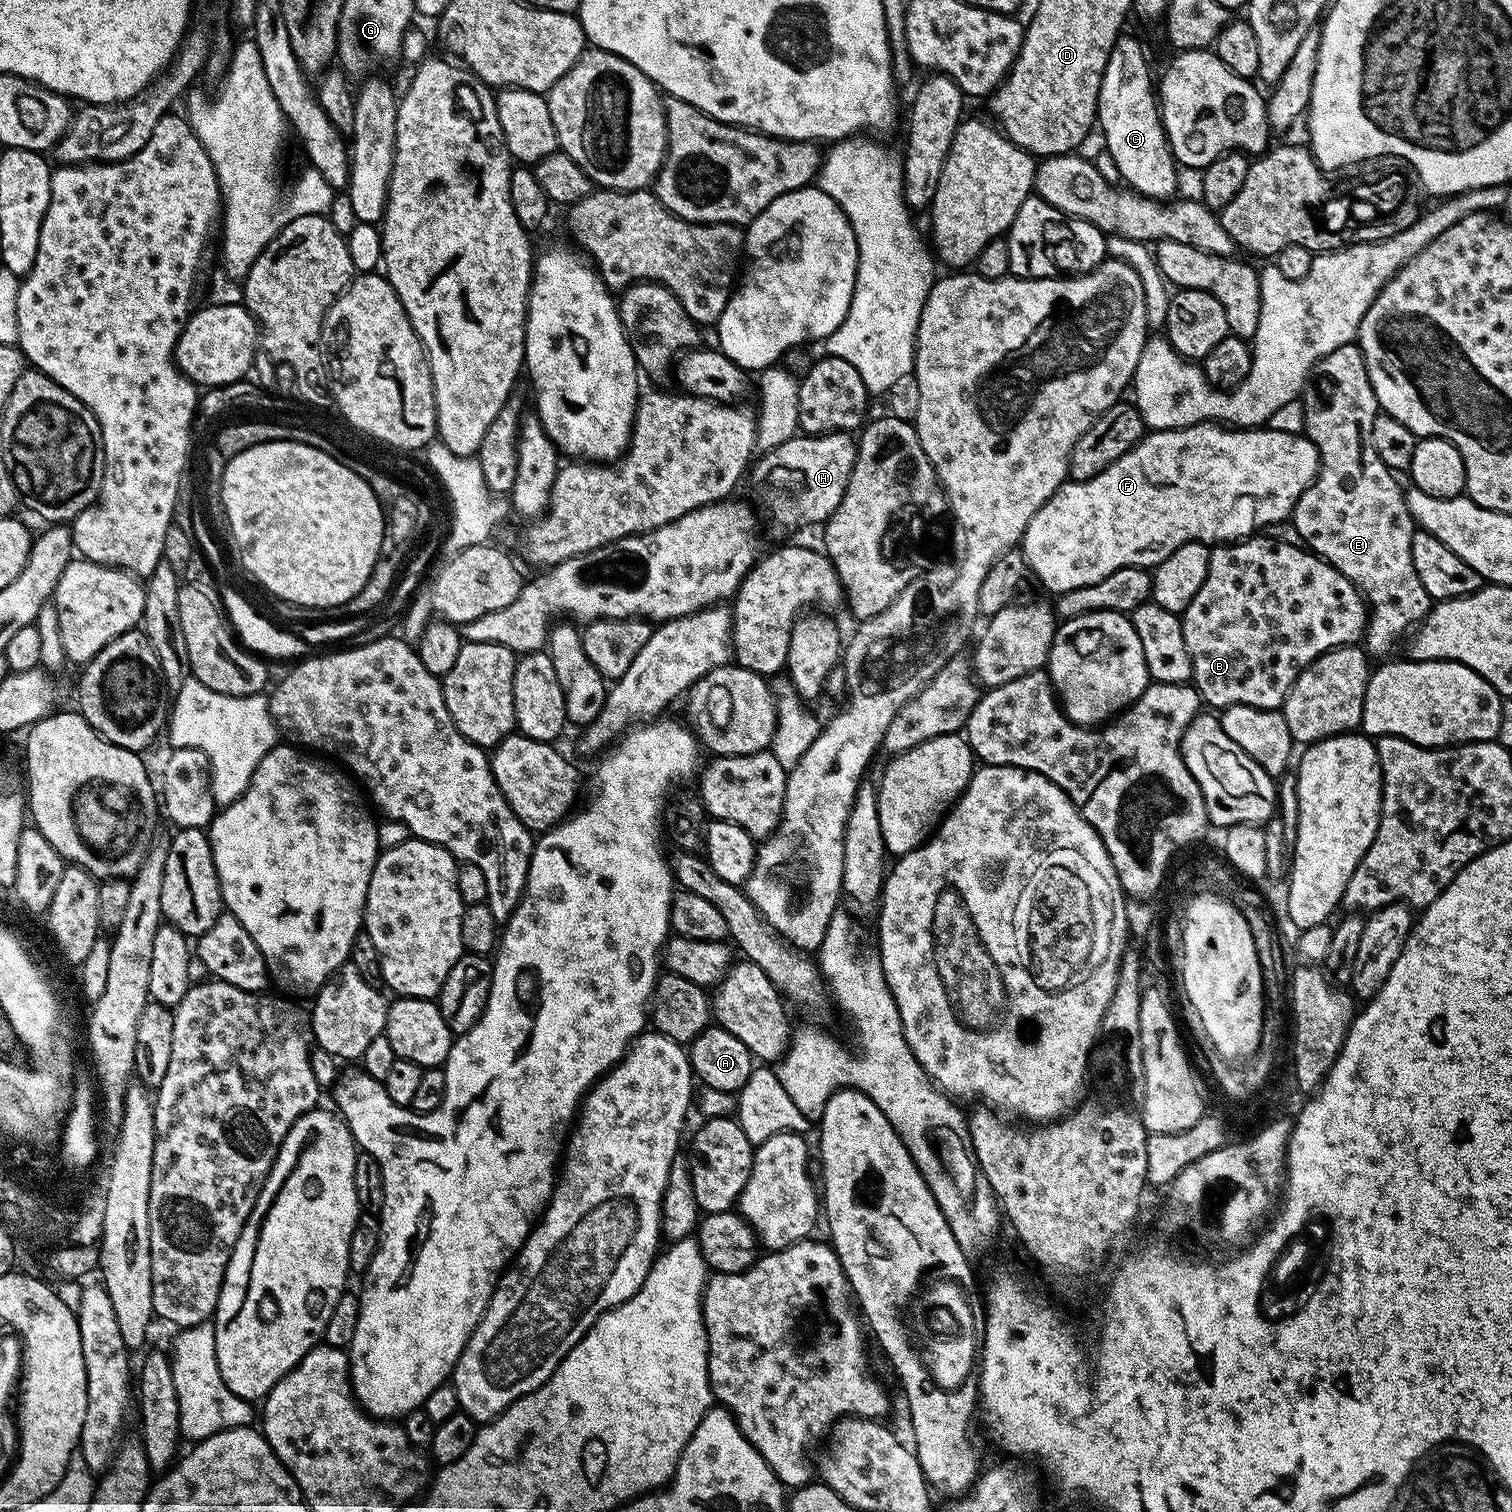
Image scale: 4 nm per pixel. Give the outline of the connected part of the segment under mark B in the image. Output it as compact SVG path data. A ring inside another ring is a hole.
M1253 534L1213 547L1208 553L1206 582L1202 582L1182 614L1180 625L1192 659L1191 683L1200 693L1201 701L1212 710L1235 704L1283 709L1284 699L1298 674L1310 662L1332 648L1359 645L1368 627L1370 609L1364 597L1333 564L1327 564L1299 543L1287 544L1264 535L1268 534Z

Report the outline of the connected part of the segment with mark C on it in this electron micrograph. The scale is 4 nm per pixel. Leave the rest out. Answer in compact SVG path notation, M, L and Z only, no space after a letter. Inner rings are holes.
M1121 34L1116 39L1108 55L1098 94L1096 119L1098 132L1100 128L1104 144L1108 147L1108 156L1131 191L1161 202L1177 195L1178 165L1172 154L1172 147L1168 144L1168 135L1164 133L1164 124L1160 120L1154 72L1152 76L1143 46L1128 34Z

